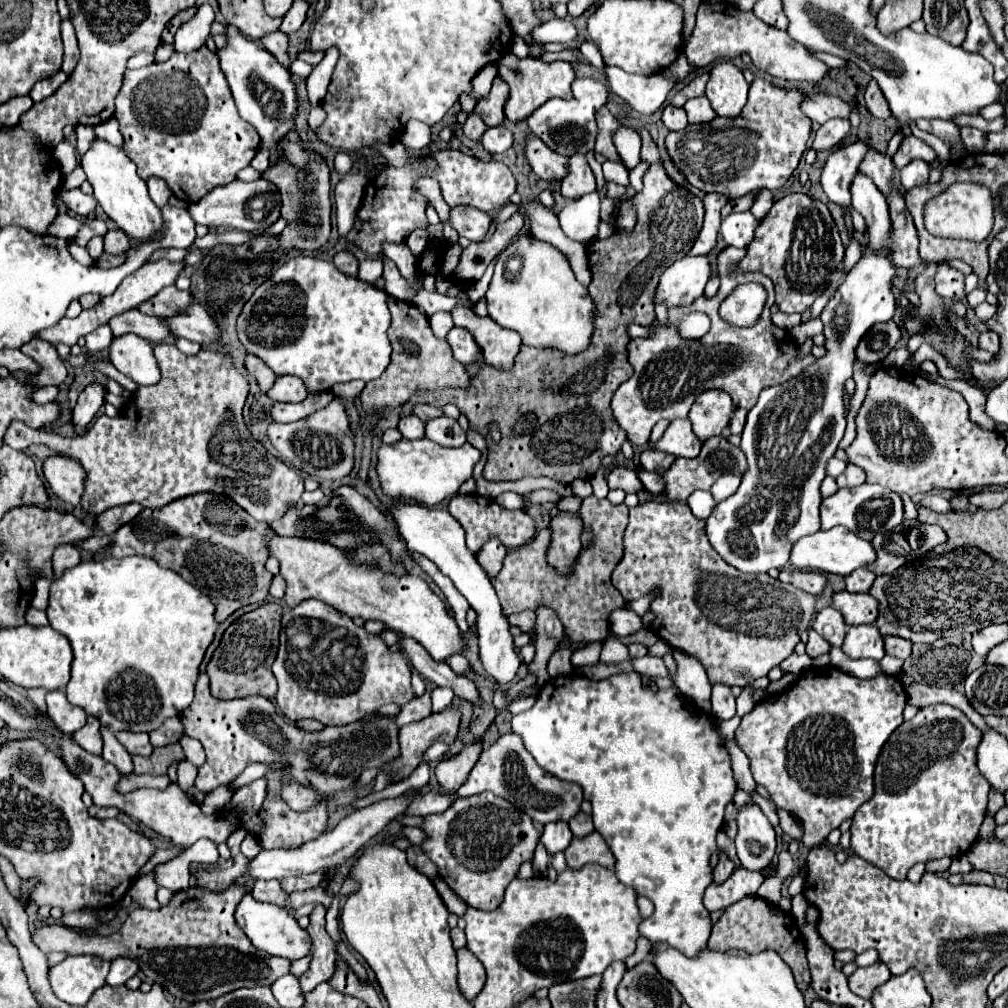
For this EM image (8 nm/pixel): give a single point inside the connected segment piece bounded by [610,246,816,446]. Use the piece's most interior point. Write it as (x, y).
(669, 373)

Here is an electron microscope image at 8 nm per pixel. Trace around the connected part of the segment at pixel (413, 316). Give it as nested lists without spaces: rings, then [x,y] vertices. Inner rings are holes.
[[[392,300],[388,302],[392,314],[392,326],[388,330],[388,338],[392,344],[392,360],[384,374],[372,382],[366,382],[366,388],[360,394],[362,406],[368,414],[378,418],[380,408],[400,406],[410,400],[416,388],[468,388],[468,374],[464,366],[454,360],[452,350],[446,340],[436,340],[432,330],[428,328],[428,318],[408,302]]]

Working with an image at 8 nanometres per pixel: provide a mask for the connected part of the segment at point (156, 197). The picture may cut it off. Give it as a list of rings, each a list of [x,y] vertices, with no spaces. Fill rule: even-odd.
[[[148,178],[146,184],[148,184],[148,190],[150,190],[152,202],[154,202],[158,208],[164,208],[166,202],[168,202],[168,198],[172,196],[170,188],[168,188],[166,184],[162,184],[160,178]]]

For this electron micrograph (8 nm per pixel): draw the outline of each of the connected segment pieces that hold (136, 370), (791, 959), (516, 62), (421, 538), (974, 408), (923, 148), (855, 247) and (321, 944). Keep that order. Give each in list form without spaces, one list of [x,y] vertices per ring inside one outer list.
[[[124,334],[112,340],[110,362],[140,386],[150,386],[160,380],[152,344],[136,334]]]
[[[746,896],[744,900],[728,906],[720,920],[712,926],[712,934],[708,940],[708,946],[712,950],[740,950],[746,954],[760,954],[764,950],[776,950],[778,956],[792,968],[796,986],[804,992],[810,986],[810,970],[808,970],[808,960],[806,960],[806,948],[804,940],[796,928],[796,922],[790,914],[782,912],[778,906],[768,904],[766,900],[758,896]]]
[[[506,54],[500,64],[498,64],[498,74],[504,76],[504,80],[508,80],[510,84],[510,98],[504,106],[504,114],[510,122],[518,122],[518,120],[524,120],[528,114],[532,114],[538,106],[542,106],[546,100],[554,98],[554,96],[560,96],[560,98],[572,98],[572,90],[570,90],[570,84],[572,80],[576,78],[572,66],[568,62],[542,62],[542,60],[536,60],[536,58],[516,58],[514,54]]]
[[[392,504],[390,516],[396,516],[398,530],[400,530],[402,538],[406,540],[408,548],[412,552],[418,552],[418,554],[426,556],[428,560],[432,560],[438,566],[438,570],[454,582],[458,592],[476,610],[476,614],[478,614],[476,626],[478,626],[480,660],[484,664],[484,670],[500,686],[510,684],[516,678],[516,672],[518,672],[518,666],[520,666],[520,658],[518,658],[518,654],[514,650],[514,644],[512,644],[508,618],[502,614],[496,590],[490,584],[484,568],[478,564],[476,554],[472,554],[466,548],[464,528],[460,526],[460,522],[448,510],[438,510],[438,508],[432,510],[432,508],[424,508],[424,506],[418,506],[418,504]]]
[[[928,373],[923,374],[925,378],[932,380],[932,382],[938,382],[944,387],[961,392],[969,406],[969,416],[972,422],[978,424],[984,430],[995,429],[994,421],[984,412],[986,394],[982,390],[959,380],[942,380],[942,376],[938,376],[938,374],[934,374],[934,376]]]
[[[906,136],[904,142],[900,144],[900,148],[894,154],[894,164],[896,168],[904,168],[908,162],[912,162],[914,158],[922,158],[928,164],[932,164],[936,160],[936,152],[922,140],[918,140],[916,136]]]
[[[852,240],[852,244],[846,248],[846,254],[844,254],[844,262],[842,262],[842,274],[846,274],[852,264],[856,264],[860,260],[860,244]]]
[[[316,906],[314,912],[310,914],[310,924],[308,924],[308,934],[312,936],[314,942],[314,952],[312,952],[312,962],[310,968],[300,976],[300,984],[304,992],[312,992],[318,984],[328,982],[332,974],[336,972],[336,948],[328,932],[324,930],[324,914],[326,910],[322,906]]]

